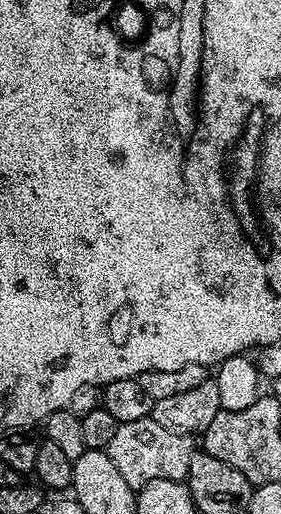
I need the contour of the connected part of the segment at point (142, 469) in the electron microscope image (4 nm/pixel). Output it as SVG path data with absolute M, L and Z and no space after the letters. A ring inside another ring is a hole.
M148 417L141 421L120 423L117 433L113 433L113 441L109 441L105 450L113 465L117 465L121 477L125 477L125 485L138 489L158 478L184 482L189 473L189 461L193 461L195 456L197 443L192 436L169 433L169 429L157 425L157 421Z

